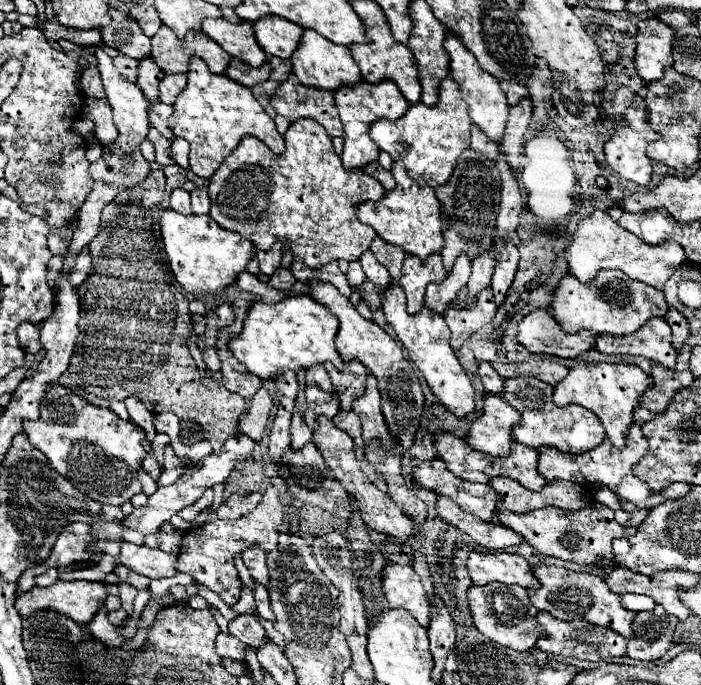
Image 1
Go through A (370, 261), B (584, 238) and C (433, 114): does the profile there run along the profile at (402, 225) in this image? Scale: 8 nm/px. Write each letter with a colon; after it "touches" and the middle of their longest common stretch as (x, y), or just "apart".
A: apart
B: apart
C: touches (411, 176)

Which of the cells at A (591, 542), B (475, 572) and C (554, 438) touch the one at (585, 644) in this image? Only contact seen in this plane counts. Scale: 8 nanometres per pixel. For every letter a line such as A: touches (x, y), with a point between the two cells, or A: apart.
A: apart
B: apart
C: apart

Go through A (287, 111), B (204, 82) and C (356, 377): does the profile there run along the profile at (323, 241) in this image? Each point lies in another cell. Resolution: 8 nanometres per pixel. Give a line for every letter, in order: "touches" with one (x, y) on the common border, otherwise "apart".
A: touches (317, 122)
B: touches (259, 140)
C: apart

